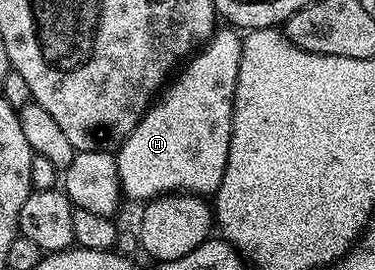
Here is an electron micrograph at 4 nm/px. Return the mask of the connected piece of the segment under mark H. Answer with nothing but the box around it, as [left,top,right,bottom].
[116,27,242,202]

